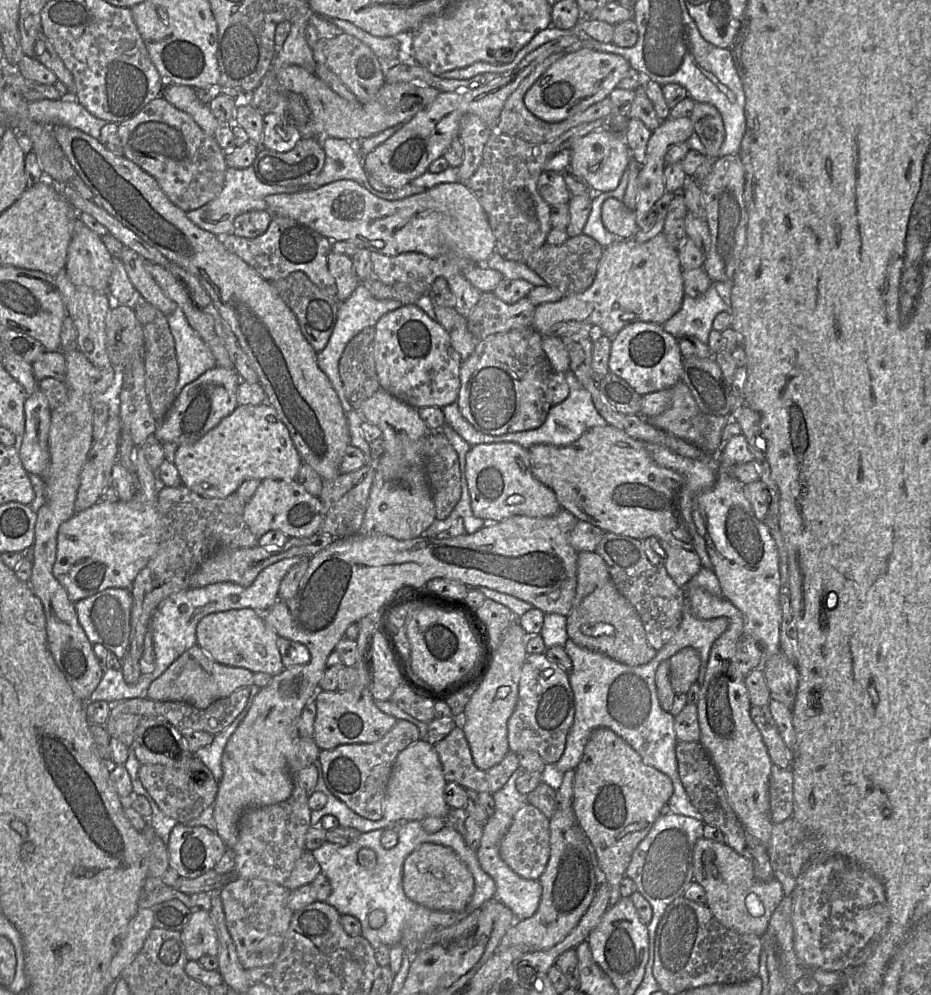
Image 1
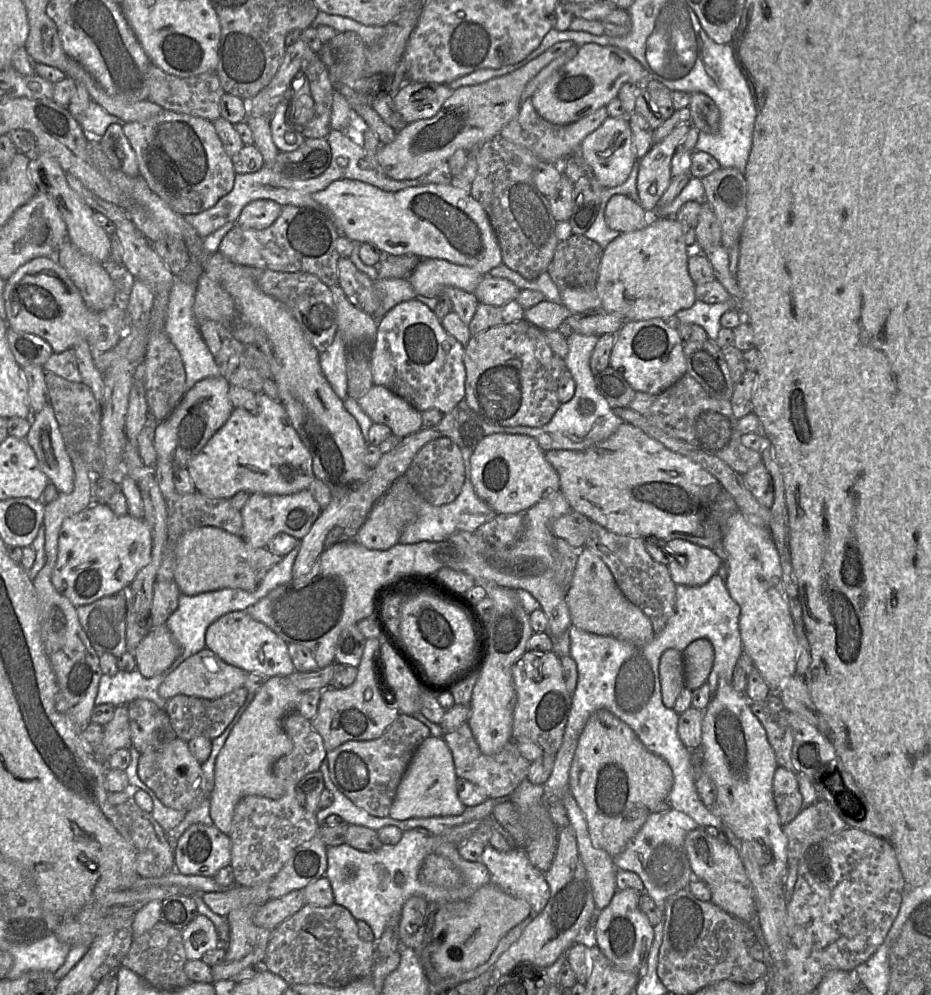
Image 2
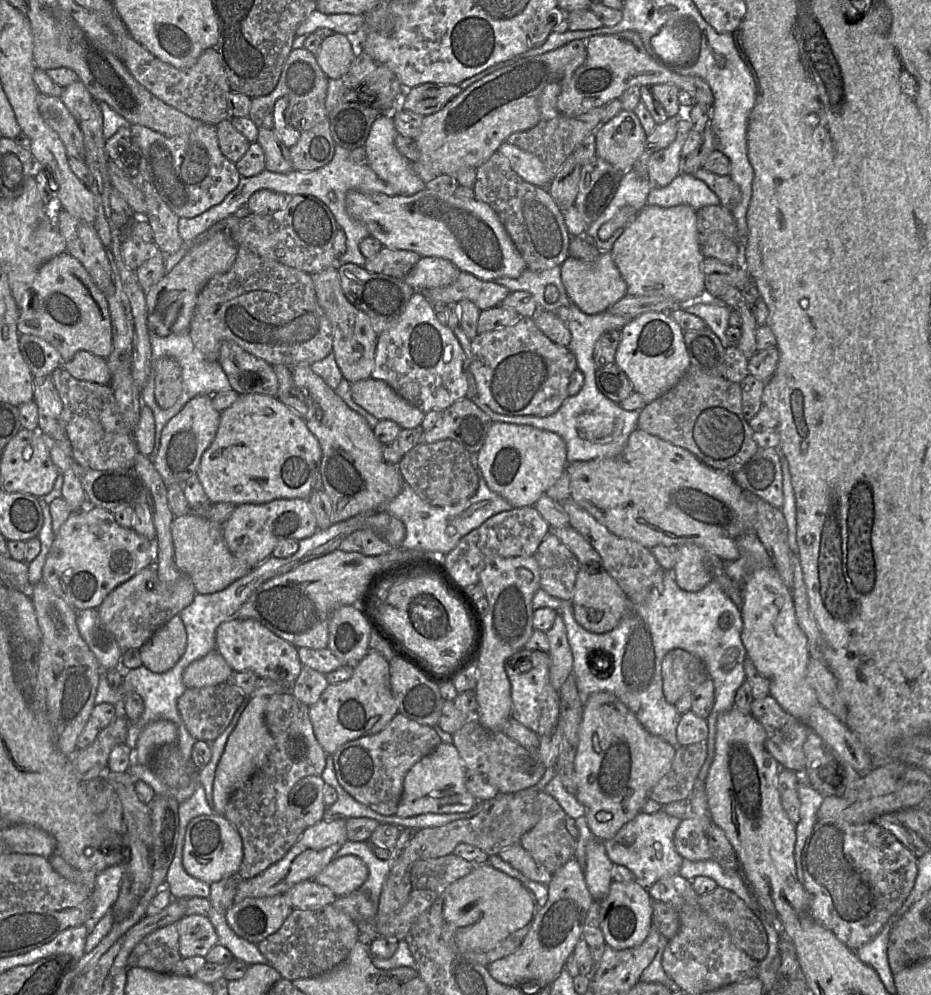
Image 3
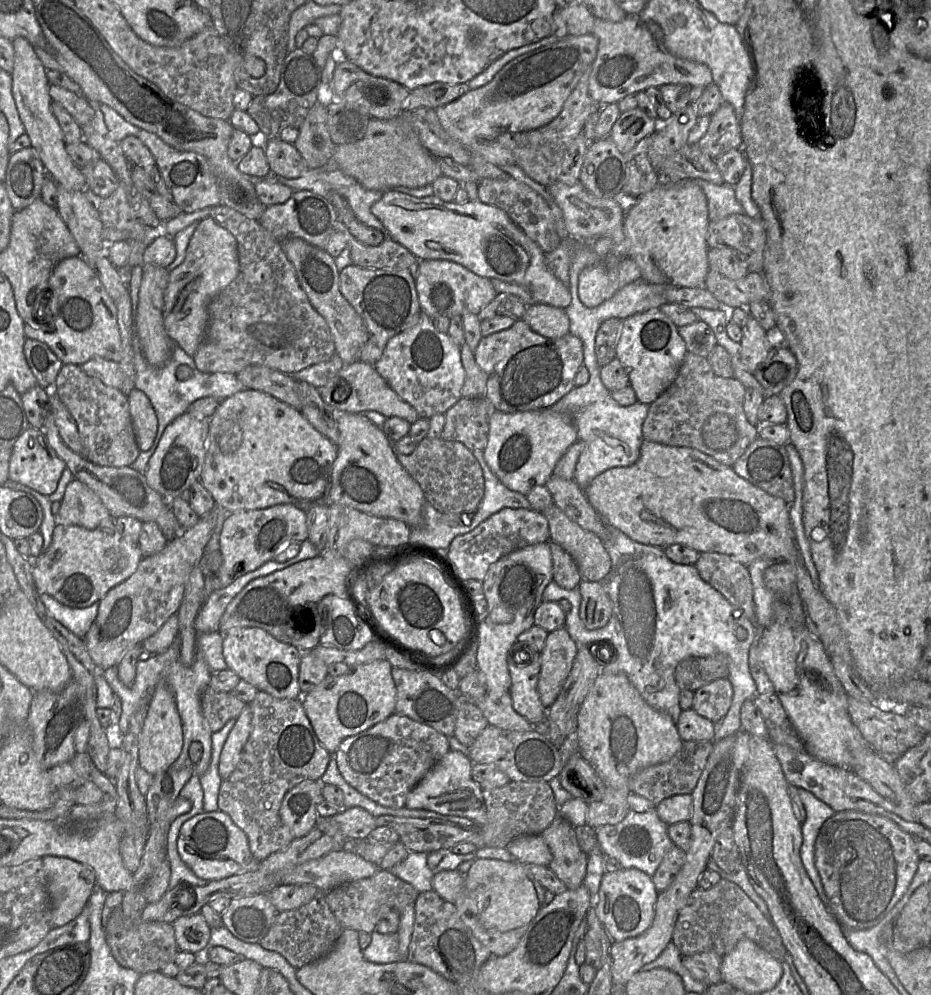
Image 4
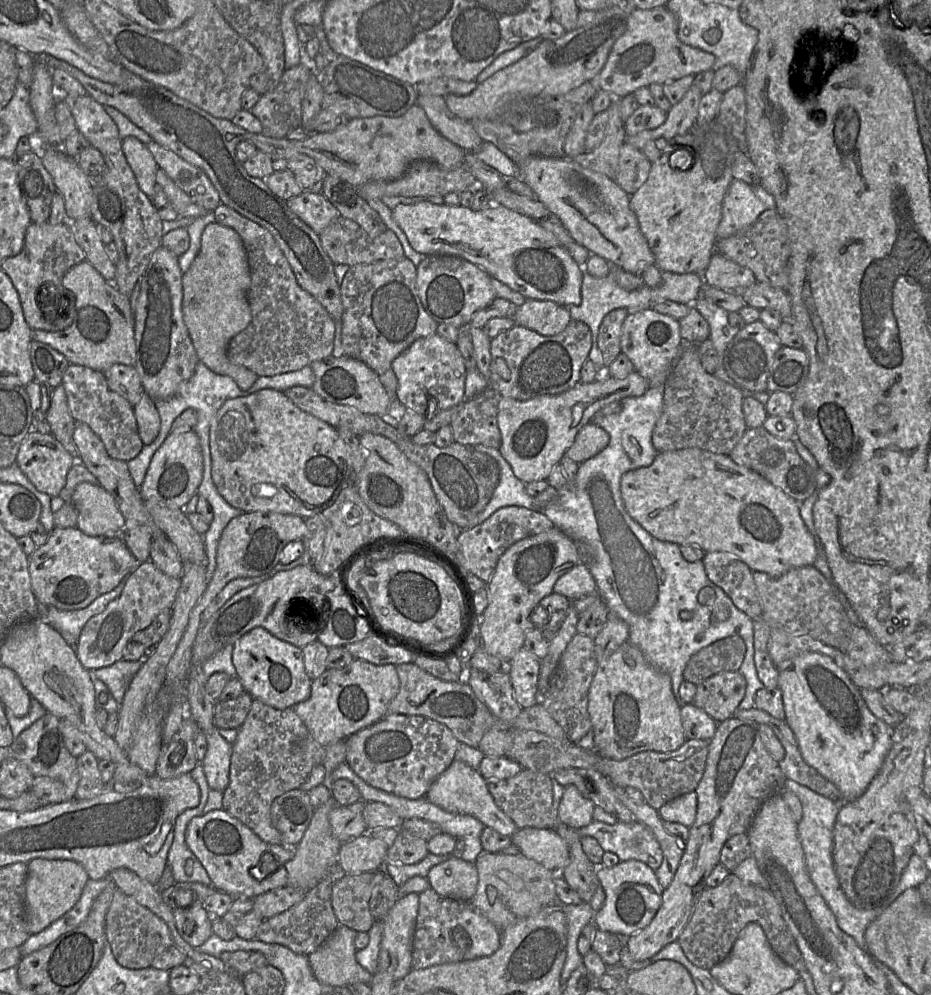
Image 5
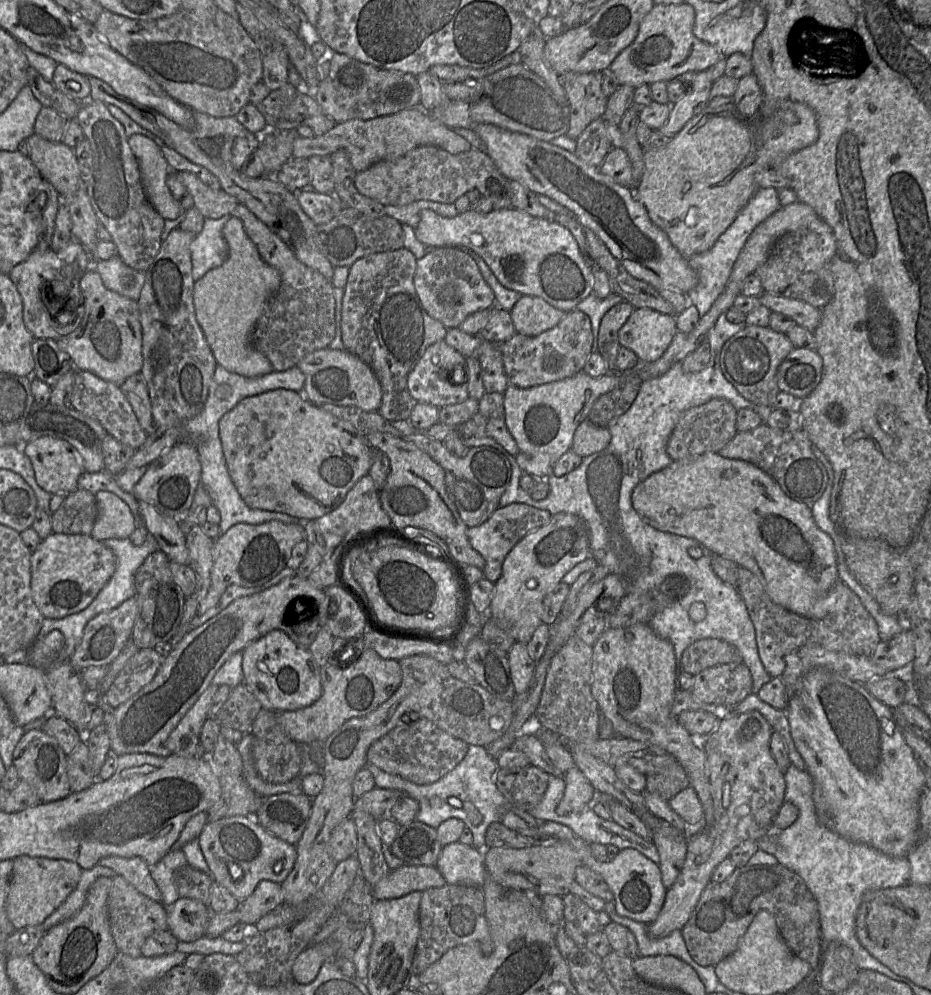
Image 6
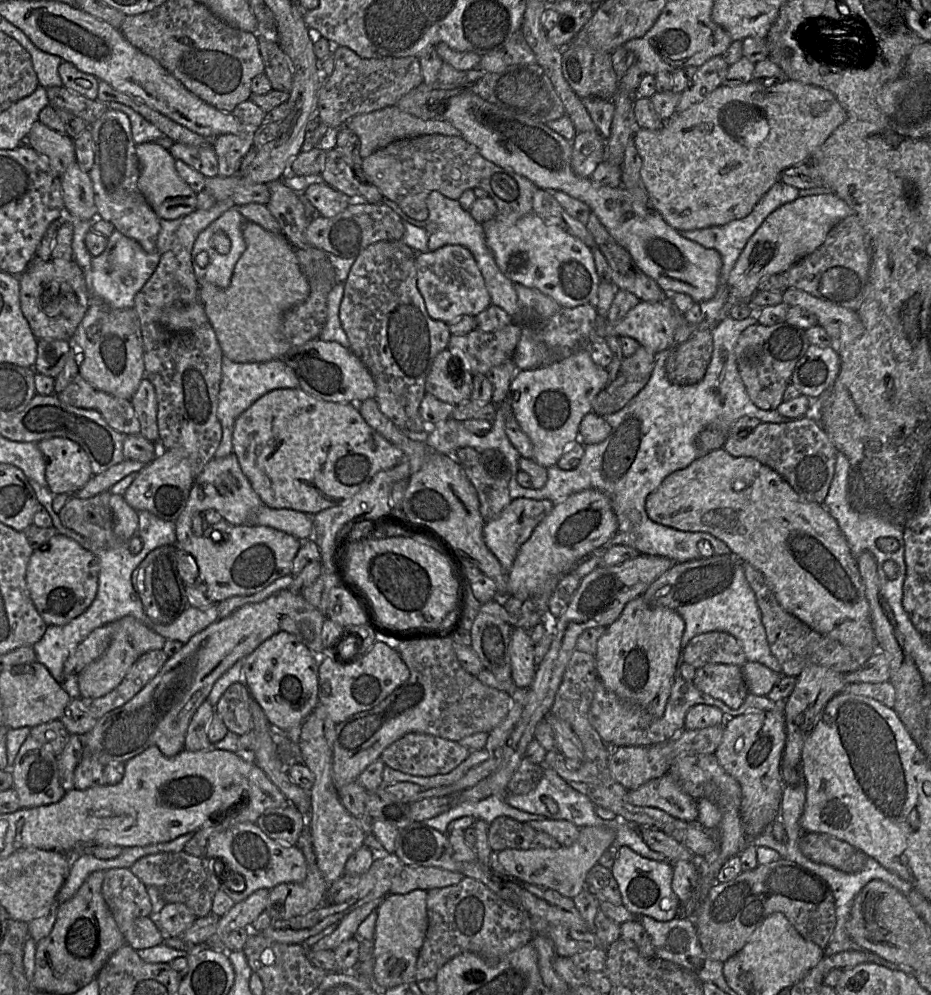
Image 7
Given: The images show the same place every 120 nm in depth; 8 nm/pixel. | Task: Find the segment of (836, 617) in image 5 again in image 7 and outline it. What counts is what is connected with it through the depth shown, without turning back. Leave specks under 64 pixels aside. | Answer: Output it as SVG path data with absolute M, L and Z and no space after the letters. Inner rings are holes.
M743 563L742 569L755 594L769 648L781 665L783 675L797 677L805 667L810 665L826 666L840 673L852 672L860 668L878 650L878 645L865 648L848 647L813 630L780 606L759 570L748 563Z

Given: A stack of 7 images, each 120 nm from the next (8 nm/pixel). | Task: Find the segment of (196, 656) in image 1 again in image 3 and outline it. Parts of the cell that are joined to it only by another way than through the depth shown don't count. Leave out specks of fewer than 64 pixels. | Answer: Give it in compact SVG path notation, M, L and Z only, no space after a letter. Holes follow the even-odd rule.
M212 650L190 663L183 673L186 688L201 688L227 682L234 670L223 656Z

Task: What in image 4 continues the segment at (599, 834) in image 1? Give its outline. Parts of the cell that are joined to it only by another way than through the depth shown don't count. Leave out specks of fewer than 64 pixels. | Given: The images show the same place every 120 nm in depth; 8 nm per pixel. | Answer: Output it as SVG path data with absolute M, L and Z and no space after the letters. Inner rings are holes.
M600 674L589 690L578 713L575 732L578 737L578 752L596 771L605 785L605 793L600 801L588 804L587 825L598 828L616 825L629 813L629 778L639 770L670 760L681 748L677 724L664 712L652 708L642 698L625 674Z

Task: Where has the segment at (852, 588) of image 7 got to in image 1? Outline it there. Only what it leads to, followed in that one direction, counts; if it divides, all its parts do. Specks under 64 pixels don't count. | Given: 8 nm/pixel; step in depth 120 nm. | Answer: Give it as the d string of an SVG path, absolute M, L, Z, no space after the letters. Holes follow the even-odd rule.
M607 424L587 430L578 440L567 446L537 444L528 450L534 477L551 488L561 508L572 513L577 519L598 526L605 532L639 540L655 537L674 546L691 549L692 537L682 522L677 504L683 477L669 468L659 466L642 441Z

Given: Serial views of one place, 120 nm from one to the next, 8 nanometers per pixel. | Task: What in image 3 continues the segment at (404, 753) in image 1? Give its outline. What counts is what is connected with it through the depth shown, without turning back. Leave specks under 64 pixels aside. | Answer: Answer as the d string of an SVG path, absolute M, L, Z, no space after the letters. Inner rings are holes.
M442 742L407 772L395 815L401 818L426 813L470 812L478 800L465 787L466 768L453 744Z

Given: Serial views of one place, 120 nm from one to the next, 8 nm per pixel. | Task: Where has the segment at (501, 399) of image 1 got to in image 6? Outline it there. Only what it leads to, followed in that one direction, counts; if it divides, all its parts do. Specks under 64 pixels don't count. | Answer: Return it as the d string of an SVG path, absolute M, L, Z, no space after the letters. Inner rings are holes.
M573 309L553 328L536 336L515 333L500 344L504 370L510 385L530 388L563 380L582 371L592 353L593 331L590 317Z

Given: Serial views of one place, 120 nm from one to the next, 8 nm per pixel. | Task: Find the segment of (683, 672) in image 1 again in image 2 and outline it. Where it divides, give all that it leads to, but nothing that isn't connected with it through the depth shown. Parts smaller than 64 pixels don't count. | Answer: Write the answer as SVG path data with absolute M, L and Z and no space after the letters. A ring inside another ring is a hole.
M703 638L692 641L683 651L685 687L694 690L706 683L714 660L711 643Z

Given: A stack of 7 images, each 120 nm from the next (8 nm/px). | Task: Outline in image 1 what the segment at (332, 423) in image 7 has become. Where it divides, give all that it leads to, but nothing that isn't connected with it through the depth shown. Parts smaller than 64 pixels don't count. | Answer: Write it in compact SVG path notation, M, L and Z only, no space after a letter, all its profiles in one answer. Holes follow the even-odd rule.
M266 401L259 405L238 405L201 439L179 445L173 463L182 484L191 491L207 498L225 498L246 480L296 480L303 461L287 427Z

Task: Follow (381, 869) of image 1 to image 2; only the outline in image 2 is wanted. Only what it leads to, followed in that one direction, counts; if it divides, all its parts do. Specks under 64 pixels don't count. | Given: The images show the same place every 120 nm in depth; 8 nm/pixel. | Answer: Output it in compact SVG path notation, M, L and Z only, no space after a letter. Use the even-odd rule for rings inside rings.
M414 829L403 831L395 845L382 845L376 851L365 852L346 843L327 847L327 869L324 875L330 882L334 903L352 914L356 921L364 921L371 928L374 939L379 940L392 917L401 916L405 902L412 896L427 902L445 904L470 898L479 888L491 883L491 874L481 861L468 861L462 858L458 847L446 842L439 835L423 835ZM429 854L448 858L462 873L459 887L445 889L426 883L420 878L424 859ZM380 863L388 871L387 879L380 880L375 864Z

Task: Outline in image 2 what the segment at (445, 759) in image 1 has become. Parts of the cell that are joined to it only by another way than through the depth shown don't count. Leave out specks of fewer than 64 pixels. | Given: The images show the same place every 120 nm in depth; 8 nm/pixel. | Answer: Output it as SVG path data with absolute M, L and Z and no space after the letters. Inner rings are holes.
M467 722L457 729L446 733L443 739L451 750L456 775L485 789L488 798L507 798L517 787L527 779L531 762L522 756L517 744L510 740L496 754L485 755L481 752L478 743Z

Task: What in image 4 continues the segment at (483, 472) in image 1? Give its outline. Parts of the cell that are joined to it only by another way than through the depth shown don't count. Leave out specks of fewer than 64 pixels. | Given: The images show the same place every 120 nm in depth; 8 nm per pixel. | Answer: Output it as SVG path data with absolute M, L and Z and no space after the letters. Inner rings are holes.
M551 408L512 413L496 410L483 452L489 468L506 487L527 495L533 487L547 483L558 461L577 440L573 419Z

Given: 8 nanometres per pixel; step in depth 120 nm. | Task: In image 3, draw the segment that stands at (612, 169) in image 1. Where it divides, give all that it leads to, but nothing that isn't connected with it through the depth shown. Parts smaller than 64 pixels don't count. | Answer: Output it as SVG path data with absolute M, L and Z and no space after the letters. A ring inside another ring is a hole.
M624 109L594 133L596 155L623 172L632 169L647 138L638 116Z

